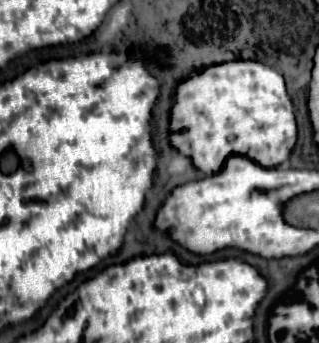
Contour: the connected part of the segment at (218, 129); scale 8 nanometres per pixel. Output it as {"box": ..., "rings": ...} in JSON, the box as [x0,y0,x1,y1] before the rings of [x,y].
{"box":[169,60,297,174],"rings":[[[235,60],[215,66],[207,66],[201,72],[191,72],[179,82],[169,112],[169,144],[189,158],[203,174],[215,174],[229,156],[245,156],[261,166],[273,168],[289,158],[297,140],[297,124],[293,116],[293,104],[285,90],[283,76],[255,60]]]}

